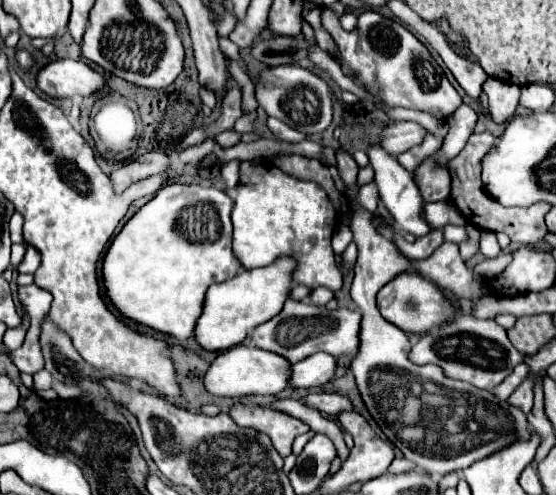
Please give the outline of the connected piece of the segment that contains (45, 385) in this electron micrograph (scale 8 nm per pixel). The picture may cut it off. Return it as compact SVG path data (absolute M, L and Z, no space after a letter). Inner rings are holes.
M47 369L37 371L33 375L33 379L35 379L35 389L49 389L53 383L53 377L51 377L51 373L47 373Z

